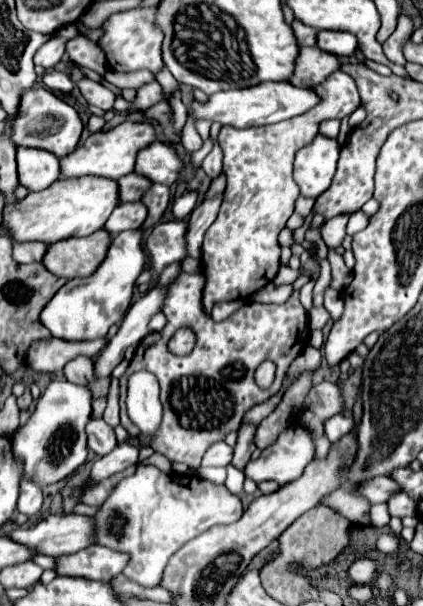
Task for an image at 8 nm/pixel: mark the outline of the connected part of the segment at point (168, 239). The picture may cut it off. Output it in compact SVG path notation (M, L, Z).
M174 219L168 223L160 223L152 229L146 239L146 247L150 249L154 269L160 273L166 265L174 261L182 261L186 255L186 219Z

